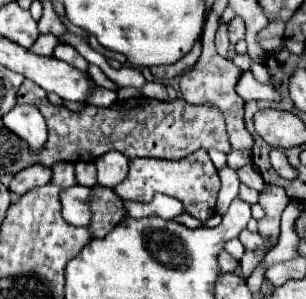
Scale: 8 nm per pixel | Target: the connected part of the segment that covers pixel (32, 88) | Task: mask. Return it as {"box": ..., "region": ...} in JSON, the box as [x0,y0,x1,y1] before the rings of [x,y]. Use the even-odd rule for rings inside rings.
{"box":[18,79,230,167],"region":[[[24,79],[18,91],[18,101],[40,109],[48,125],[48,143],[40,161],[46,167],[58,161],[94,161],[108,151],[120,151],[128,159],[134,157],[160,157],[160,159],[184,159],[198,149],[230,151],[224,115],[212,105],[190,105],[182,97],[174,101],[158,101],[148,97],[134,97],[128,101],[116,101],[110,107],[92,107],[74,113],[66,107],[50,105],[46,93],[36,83]],[[80,143],[80,153],[78,153]]]}

